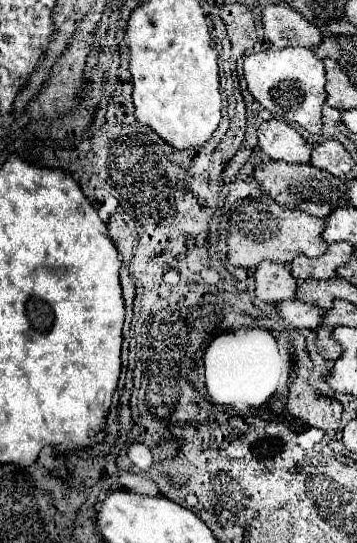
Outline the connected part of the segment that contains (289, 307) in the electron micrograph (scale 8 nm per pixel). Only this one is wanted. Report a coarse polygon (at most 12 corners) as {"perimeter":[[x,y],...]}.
{"perimeter":[[301,300],[275,304],[293,328],[315,330],[323,310]]}

